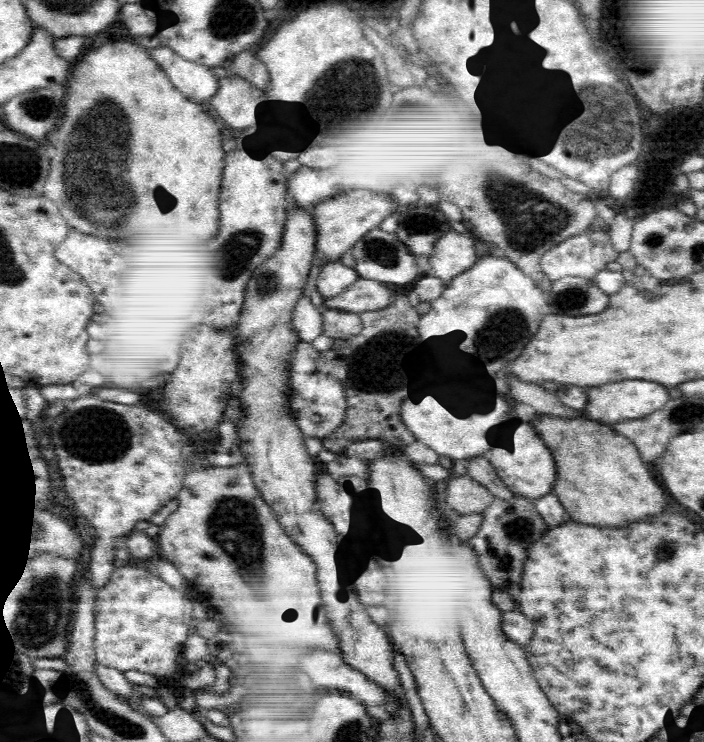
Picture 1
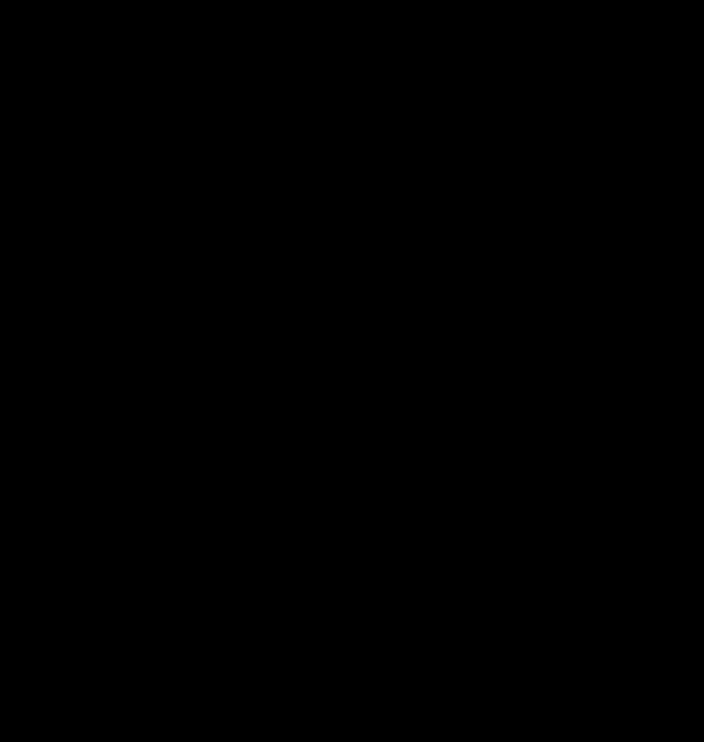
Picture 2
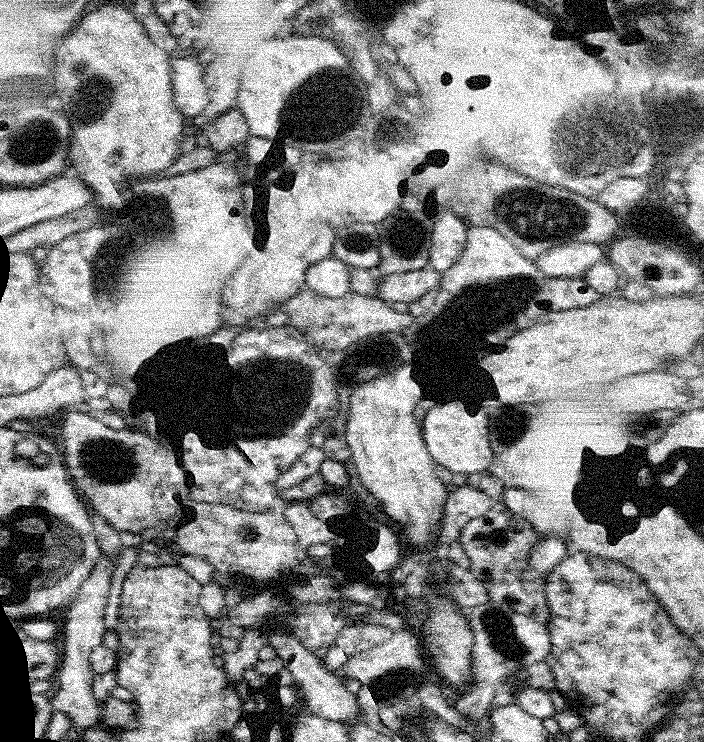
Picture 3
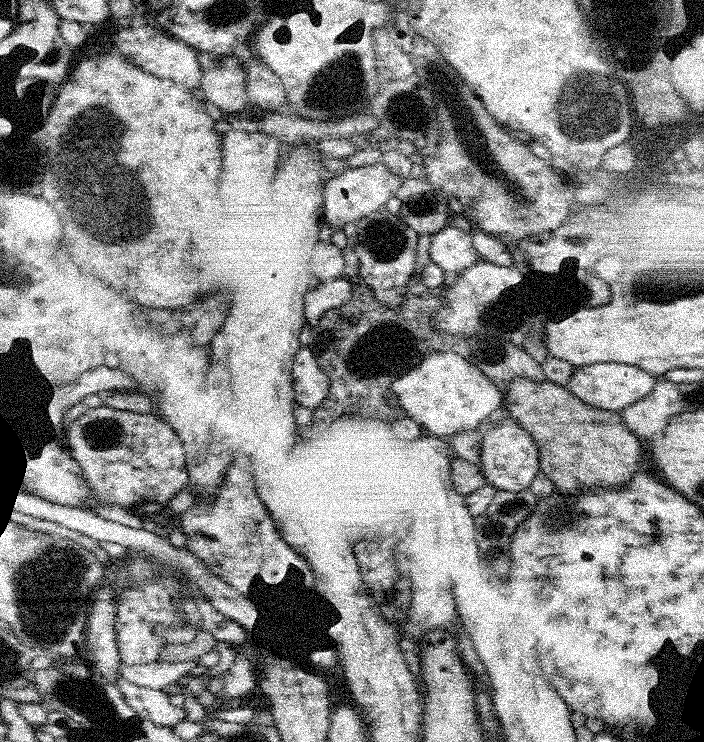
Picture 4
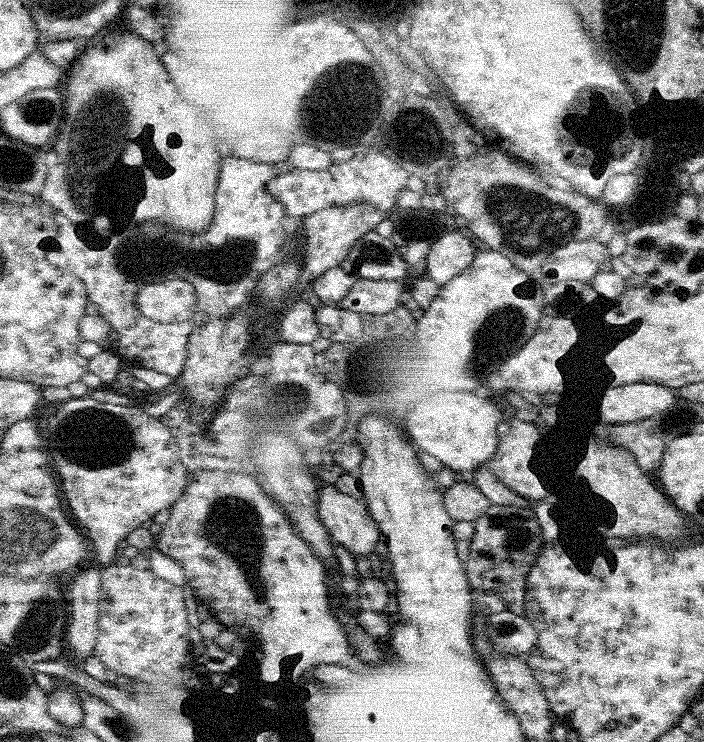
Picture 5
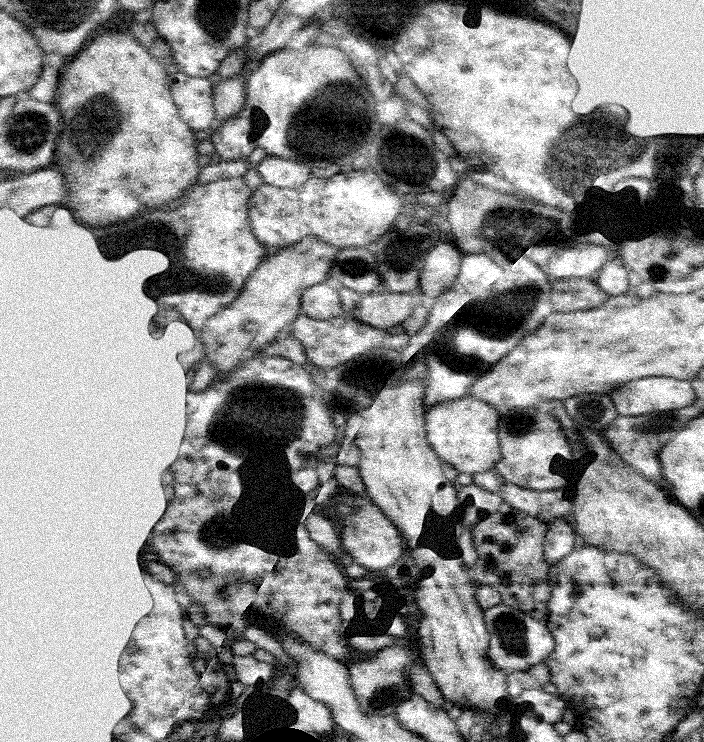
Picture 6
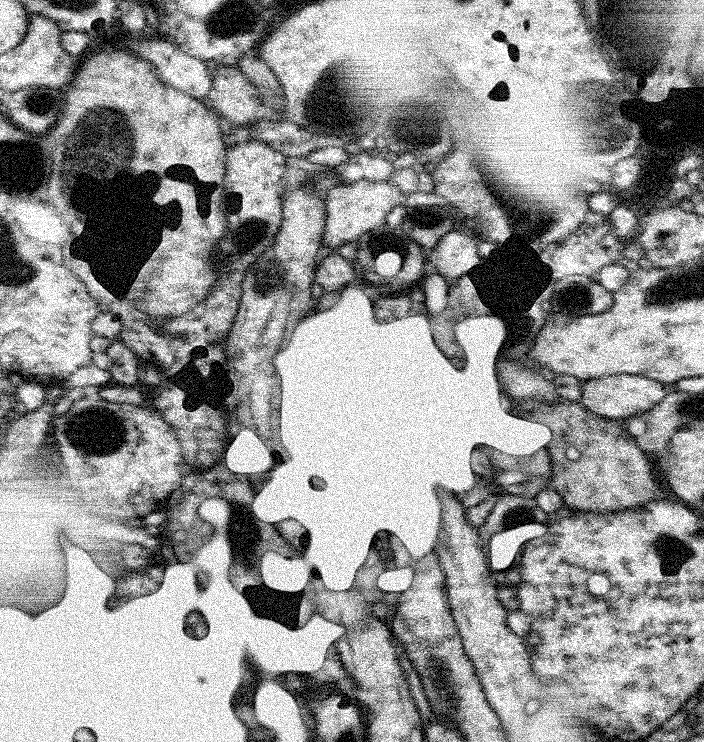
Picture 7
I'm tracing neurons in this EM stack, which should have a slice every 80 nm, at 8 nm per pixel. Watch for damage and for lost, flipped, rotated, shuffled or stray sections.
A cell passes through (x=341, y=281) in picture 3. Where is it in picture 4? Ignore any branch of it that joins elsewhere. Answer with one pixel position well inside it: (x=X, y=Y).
(x=327, y=262)

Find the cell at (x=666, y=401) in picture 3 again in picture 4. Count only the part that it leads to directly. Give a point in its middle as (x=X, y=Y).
(x=606, y=384)

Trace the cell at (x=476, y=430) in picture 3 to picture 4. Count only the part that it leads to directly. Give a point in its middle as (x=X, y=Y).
(x=445, y=393)

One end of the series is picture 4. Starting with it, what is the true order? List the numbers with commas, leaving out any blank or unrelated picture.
4, 7, 1, 5, 6, 3

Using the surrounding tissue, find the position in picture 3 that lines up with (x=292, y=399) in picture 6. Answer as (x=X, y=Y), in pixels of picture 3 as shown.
(x=300, y=374)

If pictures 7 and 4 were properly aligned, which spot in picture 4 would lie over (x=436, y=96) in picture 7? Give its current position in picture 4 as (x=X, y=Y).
(x=429, y=90)

